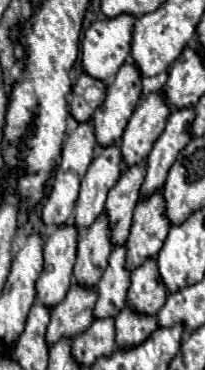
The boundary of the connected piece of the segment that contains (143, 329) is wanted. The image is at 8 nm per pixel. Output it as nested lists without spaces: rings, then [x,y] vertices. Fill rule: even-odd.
[[[125,306],[123,312],[119,312],[119,316],[115,318],[115,342],[119,348],[135,348],[143,344],[143,340],[147,340],[151,332],[155,332],[155,328],[155,316],[137,314],[129,306]]]

